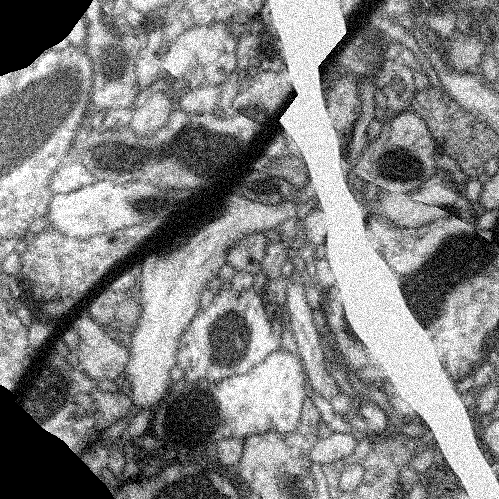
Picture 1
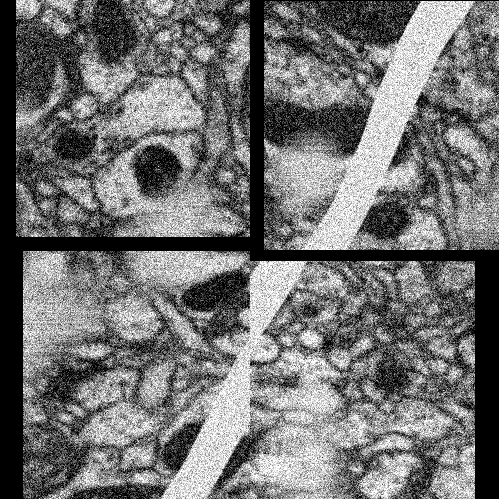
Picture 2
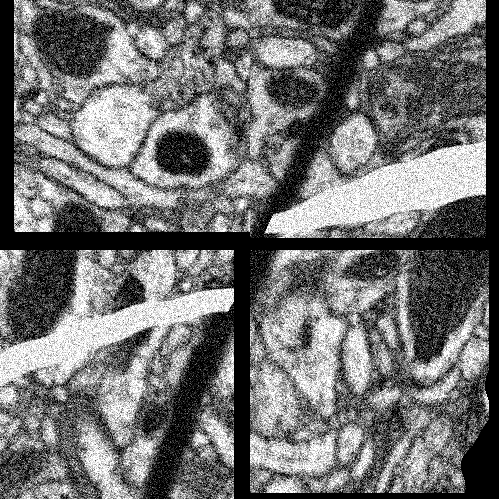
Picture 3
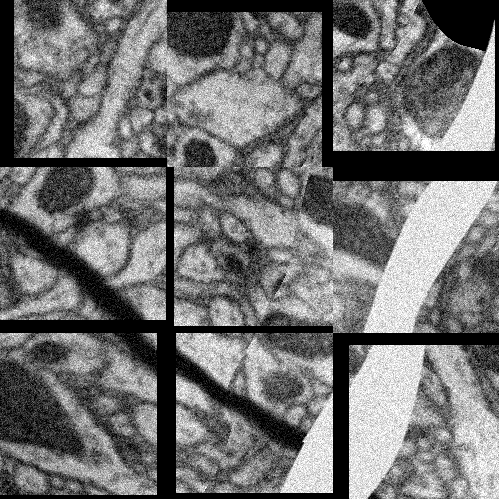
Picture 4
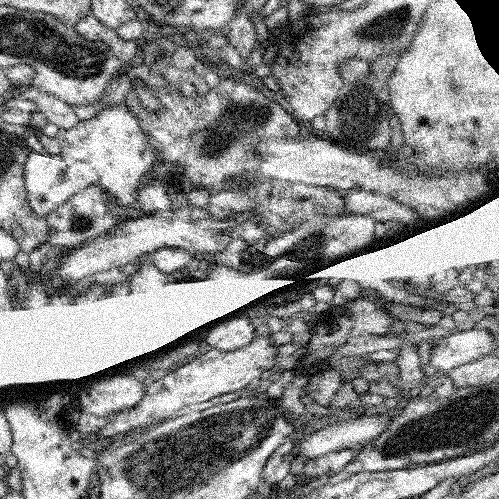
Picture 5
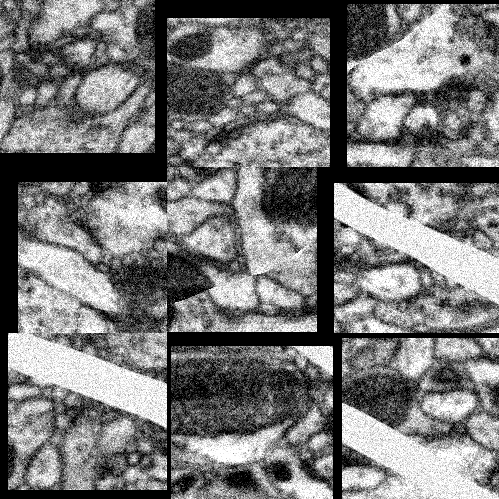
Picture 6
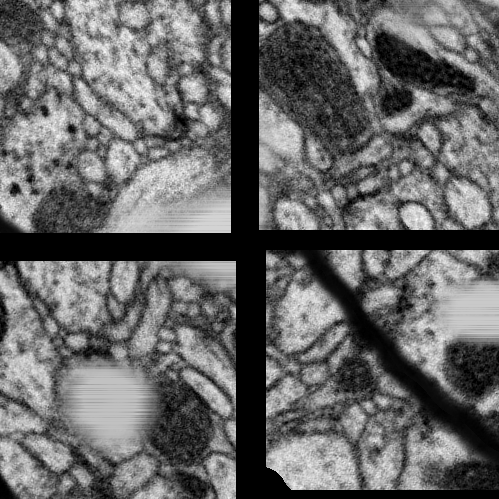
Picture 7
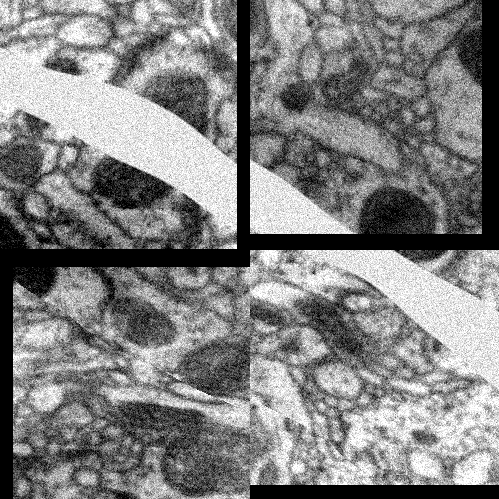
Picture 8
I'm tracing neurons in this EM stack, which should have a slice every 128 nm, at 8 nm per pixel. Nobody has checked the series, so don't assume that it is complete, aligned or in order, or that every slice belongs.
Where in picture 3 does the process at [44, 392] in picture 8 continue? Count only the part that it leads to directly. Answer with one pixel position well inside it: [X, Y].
[275, 50]

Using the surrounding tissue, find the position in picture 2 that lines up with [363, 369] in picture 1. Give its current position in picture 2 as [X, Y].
[242, 68]

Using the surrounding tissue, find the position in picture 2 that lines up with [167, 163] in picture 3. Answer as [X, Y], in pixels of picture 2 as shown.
[176, 156]

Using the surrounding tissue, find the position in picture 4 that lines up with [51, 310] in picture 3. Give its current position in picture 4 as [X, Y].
[347, 248]

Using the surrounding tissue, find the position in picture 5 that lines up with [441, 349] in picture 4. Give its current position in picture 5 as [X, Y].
[331, 165]

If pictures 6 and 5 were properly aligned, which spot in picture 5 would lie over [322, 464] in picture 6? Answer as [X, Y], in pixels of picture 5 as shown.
[309, 466]

